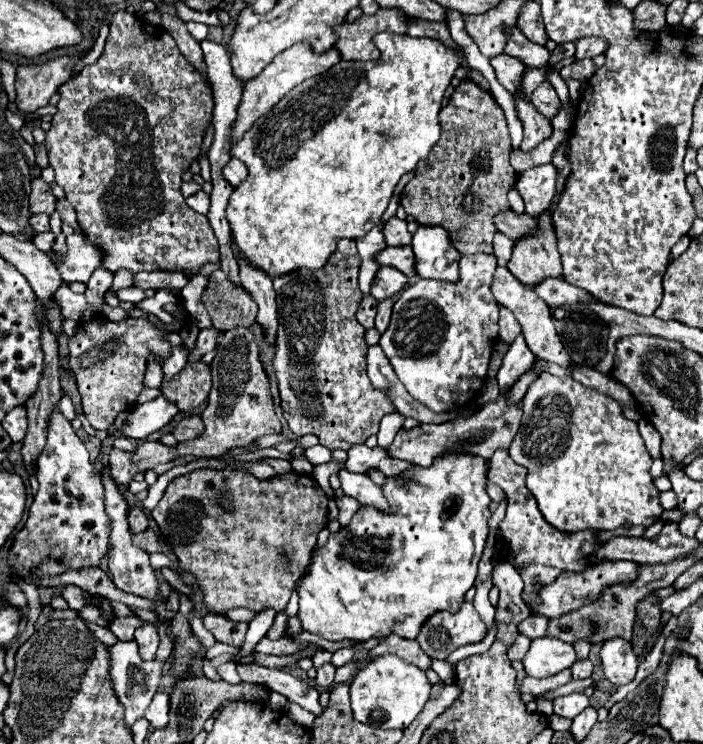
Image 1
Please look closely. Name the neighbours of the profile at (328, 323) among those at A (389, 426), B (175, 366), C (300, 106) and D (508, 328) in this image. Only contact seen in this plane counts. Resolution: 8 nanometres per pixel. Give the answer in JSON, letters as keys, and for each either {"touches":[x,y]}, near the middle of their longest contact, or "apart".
{"A":{"touches":[380,420]},"B":"apart","C":{"touches":[321,267]},"D":"apart"}

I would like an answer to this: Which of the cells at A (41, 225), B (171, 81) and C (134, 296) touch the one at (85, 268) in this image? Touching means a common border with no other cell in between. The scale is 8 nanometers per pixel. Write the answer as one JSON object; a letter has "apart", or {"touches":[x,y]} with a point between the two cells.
{"A":"apart","B":{"touches":[94,245]},"C":"apart"}

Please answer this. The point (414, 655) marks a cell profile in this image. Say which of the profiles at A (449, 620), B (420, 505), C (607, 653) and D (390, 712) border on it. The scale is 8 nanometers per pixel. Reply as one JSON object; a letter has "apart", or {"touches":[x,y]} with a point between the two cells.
{"A":{"touches":[422,649]},"B":{"touches":[399,636]},"C":"apart","D":{"touches":[402,659]}}

